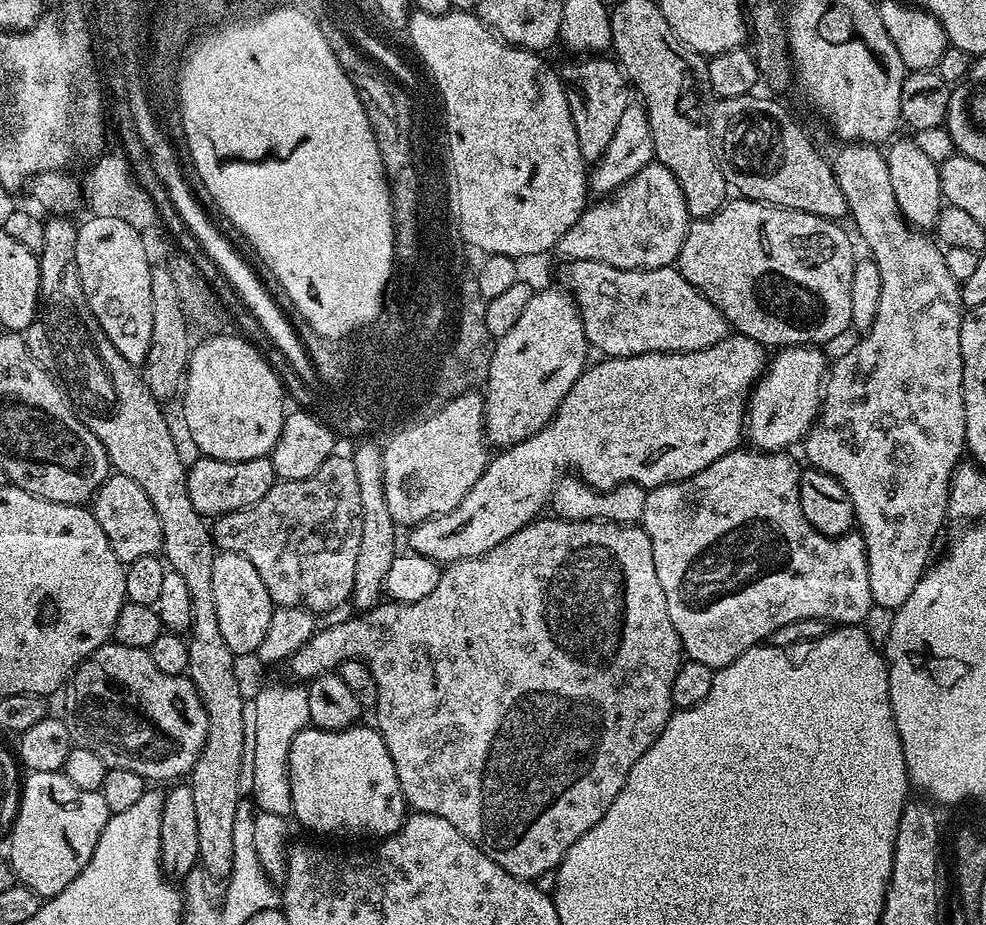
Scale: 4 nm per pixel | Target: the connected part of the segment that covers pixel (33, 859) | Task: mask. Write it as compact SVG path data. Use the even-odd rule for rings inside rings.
M63 771L28 772L22 780L20 811L16 813L11 825L12 841L9 842L6 853L17 881L41 898L51 898L66 890L66 886L70 886L70 882L74 882L74 878L78 878L78 874L82 874L82 870L90 862L109 815L106 798L102 798L100 792L81 790L74 786L74 782L70 782L70 778L64 776Z

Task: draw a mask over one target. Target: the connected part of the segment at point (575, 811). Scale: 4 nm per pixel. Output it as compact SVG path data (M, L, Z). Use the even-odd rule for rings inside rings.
M544 519L532 520L522 530L510 534L510 538L506 538L506 542L498 542L498 546L494 546L494 550L490 550L486 554L475 556L469 560L456 560L447 565L442 571L441 578L438 579L438 586L435 586L426 598L421 598L413 604L381 602L375 608L352 615L346 622L338 622L338 626L317 630L306 642L306 646L302 646L302 650L293 654L290 661L292 672L296 675L293 677L300 682L310 682L315 676L339 669L340 664L347 660L357 660L367 666L370 674L374 674L374 682L378 686L374 724L386 742L386 750L390 750L390 758L394 758L394 766L398 770L398 782L402 786L405 805L418 812L446 818L446 822L450 822L450 826L454 826L454 830L458 830L458 834L466 837L471 844L478 846L478 850L482 850L482 854L486 854L486 858L490 858L495 864L502 866L502 870L506 870L517 880L529 882L559 868L560 860L566 854L566 850L570 850L570 846L574 846L574 842L578 842L578 838L582 838L582 834L586 834L586 830L593 828L604 817L606 810L610 810L610 802L614 802L614 798L618 798L634 762L638 762L638 758L642 758L642 754L646 754L646 750L650 750L650 746L654 746L654 742L662 734L666 722L673 714L670 686L674 686L674 674L678 674L682 663L680 639L674 630L674 622L670 622L670 610L666 610L666 594L662 594L662 582L658 582L658 570L654 570L654 550L650 546L650 538L644 533L643 527L636 524L615 524L612 520Z

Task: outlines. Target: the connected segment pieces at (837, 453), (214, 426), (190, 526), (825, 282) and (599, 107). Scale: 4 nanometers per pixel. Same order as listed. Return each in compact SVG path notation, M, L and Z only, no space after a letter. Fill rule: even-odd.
M844 142L839 145L836 157L831 157L832 173L836 175L838 186L842 194L846 194L848 203L848 216L856 219L855 235L864 239L864 244L872 248L871 259L876 261L878 274L882 274L882 298L878 298L878 314L874 314L874 322L868 331L859 337L853 348L848 348L836 361L831 361L826 372L826 379L822 384L822 399L820 413L812 423L812 429L802 441L804 456L807 463L819 472L830 474L842 482L842 490L850 494L850 502L854 506L856 515L855 527L864 540L864 549L868 559L868 573L870 574L870 594L873 605L898 609L910 594L914 594L914 586L924 576L925 568L929 567L928 555L932 552L932 543L940 532L940 527L948 520L948 499L950 498L950 486L952 476L962 463L962 457L966 452L966 410L962 398L962 346L960 345L960 327L964 321L964 312L960 303L960 283L950 275L946 267L944 248L931 235L917 230L904 219L898 210L898 202L894 202L894 186L890 186L890 170L888 169L888 157L877 145L857 144Z
M235 335L208 336L201 344L199 341L188 355L188 367L182 381L184 428L200 456L246 462L268 456L278 442L278 434L282 432L282 422L286 415L286 391L265 353L244 339L243 335Z
M53 215L44 220L46 230L46 246L38 253L40 257L40 281L38 282L38 306L36 318L26 330L28 353L54 378L54 382L68 399L74 414L102 442L108 455L109 465L115 471L126 474L126 478L134 478L142 490L154 502L154 510L158 514L158 522L162 522L163 559L167 567L177 572L186 581L190 594L190 610L192 611L192 627L187 633L190 662L187 676L192 679L198 694L204 703L208 715L208 733L206 742L200 751L195 766L190 773L190 787L194 794L194 811L198 821L198 864L202 869L208 868L207 875L227 878L232 873L234 863L234 814L236 804L242 799L238 794L238 770L242 770L242 710L246 697L240 693L240 680L236 677L236 664L230 646L222 638L222 629L218 626L218 609L214 602L214 558L217 547L212 539L210 524L205 517L194 510L194 502L190 502L188 489L188 470L186 460L180 457L176 449L176 440L172 437L172 428L164 417L161 401L156 400L147 386L137 365L126 362L118 350L106 338L102 326L94 318L90 306L86 302L86 294L82 290L82 282L78 278L76 265L76 229L75 223L63 216Z
M743 198L729 199L728 203L710 218L692 220L688 225L686 242L682 242L682 250L678 267L681 274L710 302L714 302L716 309L727 318L729 325L739 335L754 338L754 342L765 346L825 346L831 340L836 340L844 331L849 331L852 319L850 318L850 281L854 278L854 266L858 259L857 253L852 253L853 237L840 229L841 225L835 220L827 220L814 214L806 214L789 208L779 208L773 204L763 204L761 200L745 200Z
M588 54L576 58L573 64L562 68L564 93L574 118L574 134L578 134L578 150L582 150L585 162L595 162L606 154L606 148L618 130L618 121L630 103L630 84L619 63L600 54Z

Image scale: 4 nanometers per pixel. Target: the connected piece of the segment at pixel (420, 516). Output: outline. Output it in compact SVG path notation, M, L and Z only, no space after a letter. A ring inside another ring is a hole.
M476 390L463 392L431 416L409 424L407 428L393 431L391 435L388 445L385 443L382 448L382 474L386 506L400 526L415 526L432 516L441 516L454 510L460 505L462 498L466 498L470 486L478 482L490 459L490 445L484 435L484 397Z

